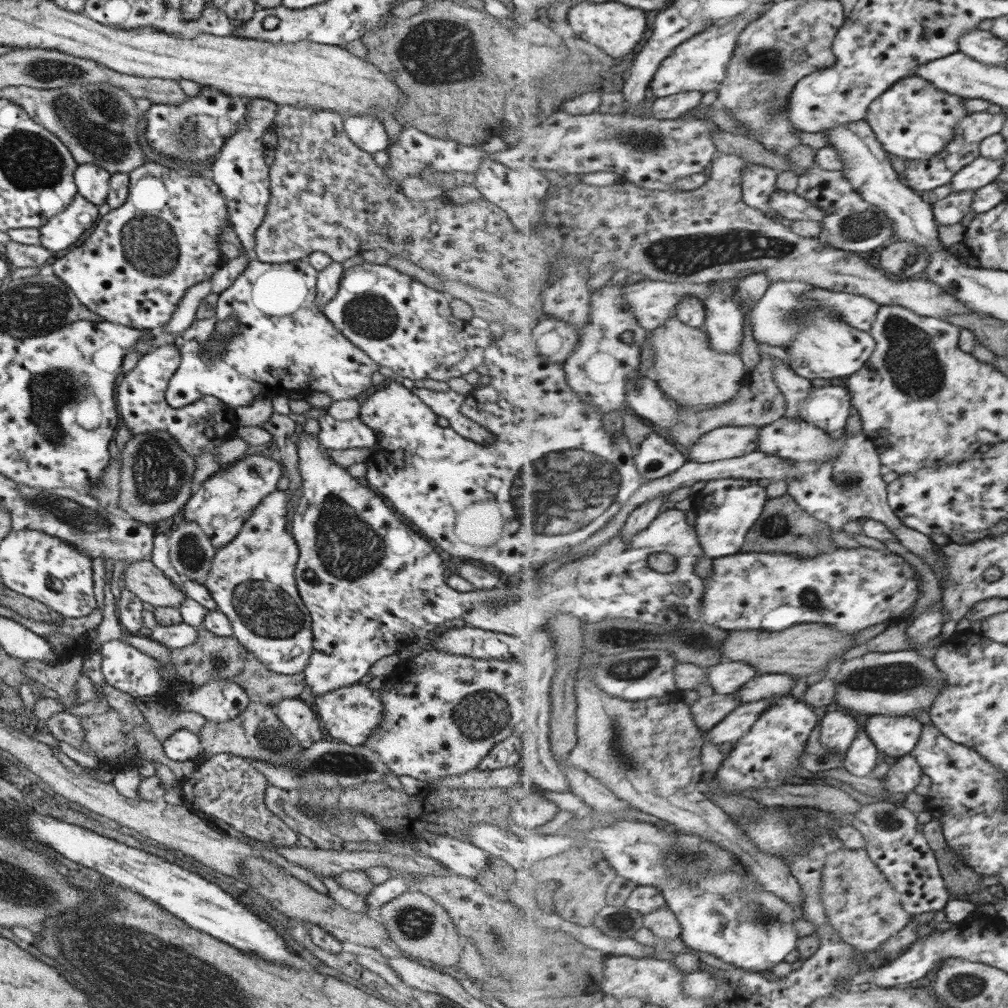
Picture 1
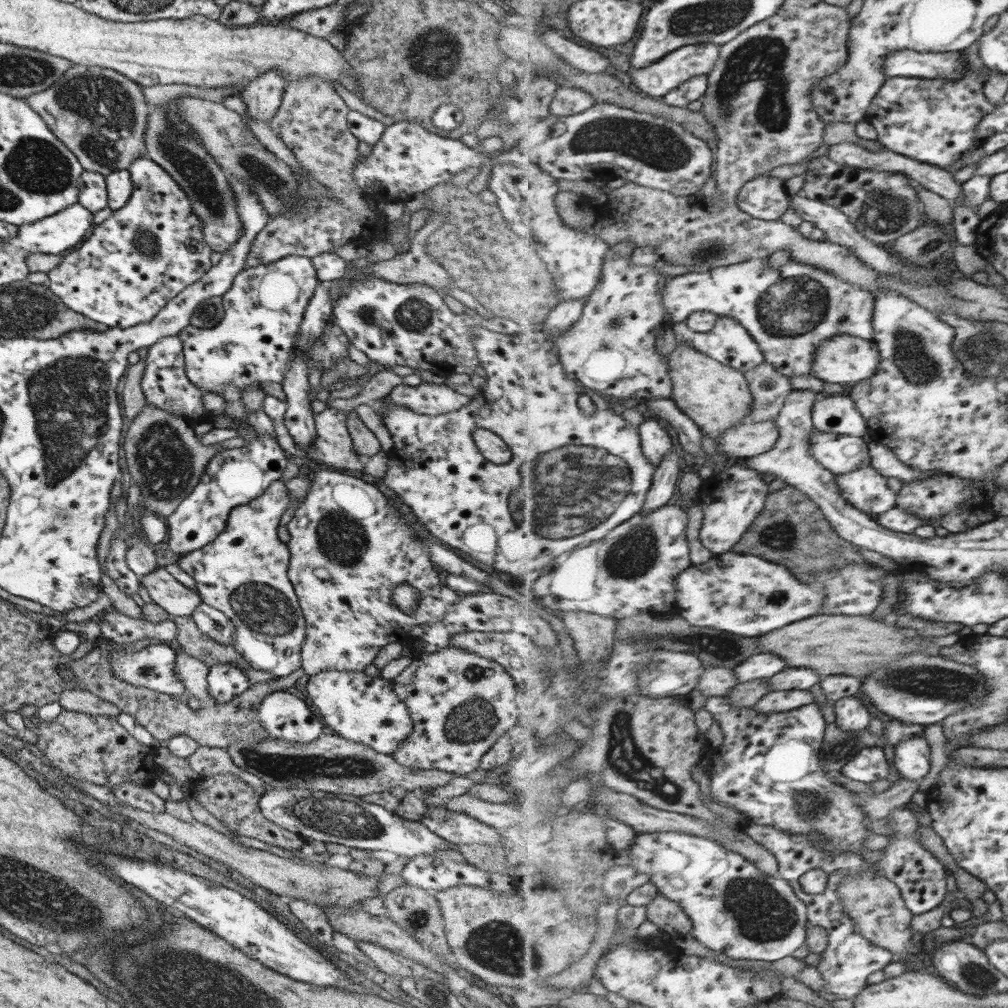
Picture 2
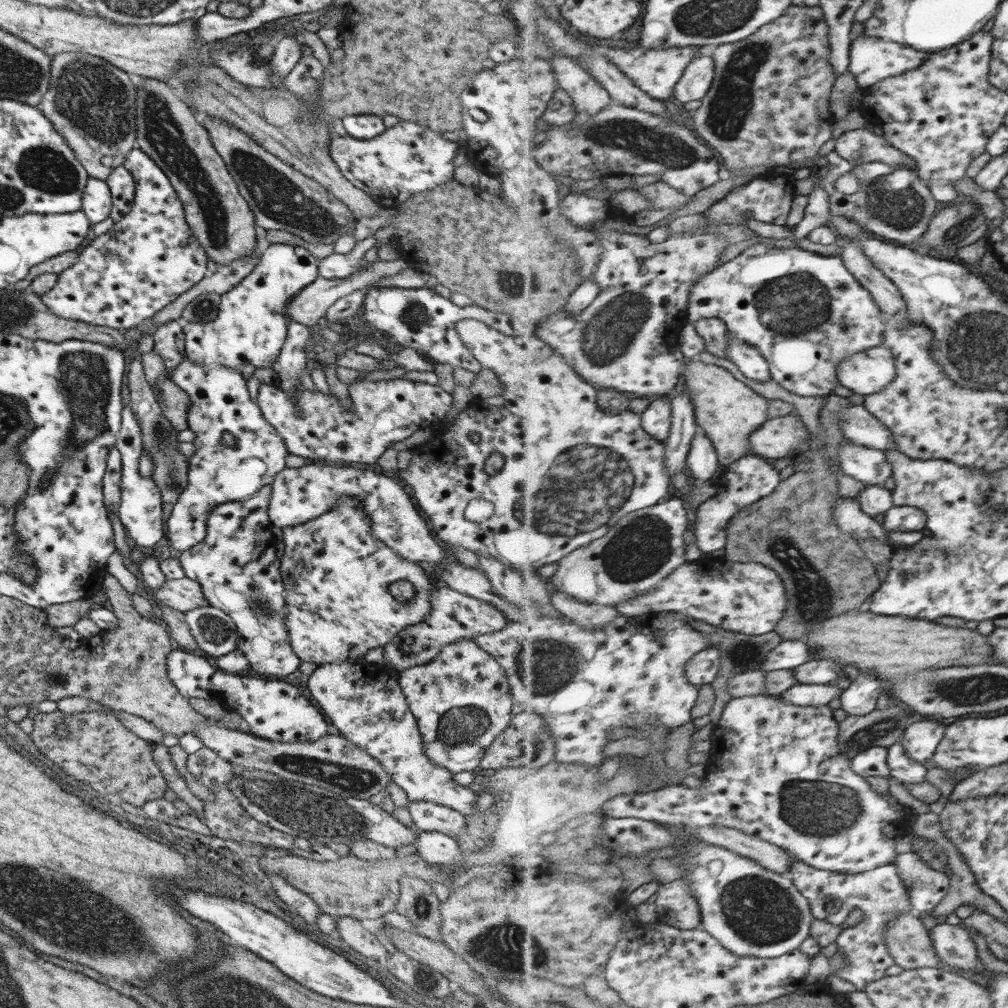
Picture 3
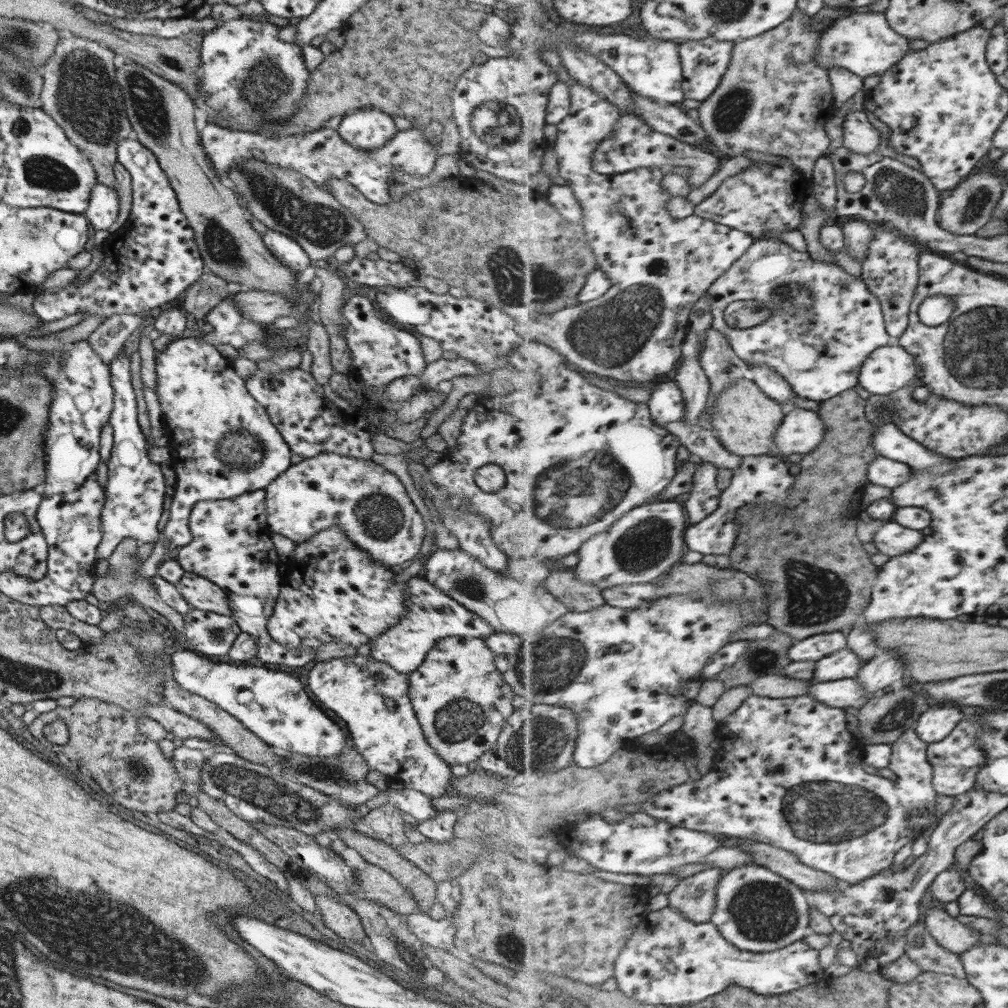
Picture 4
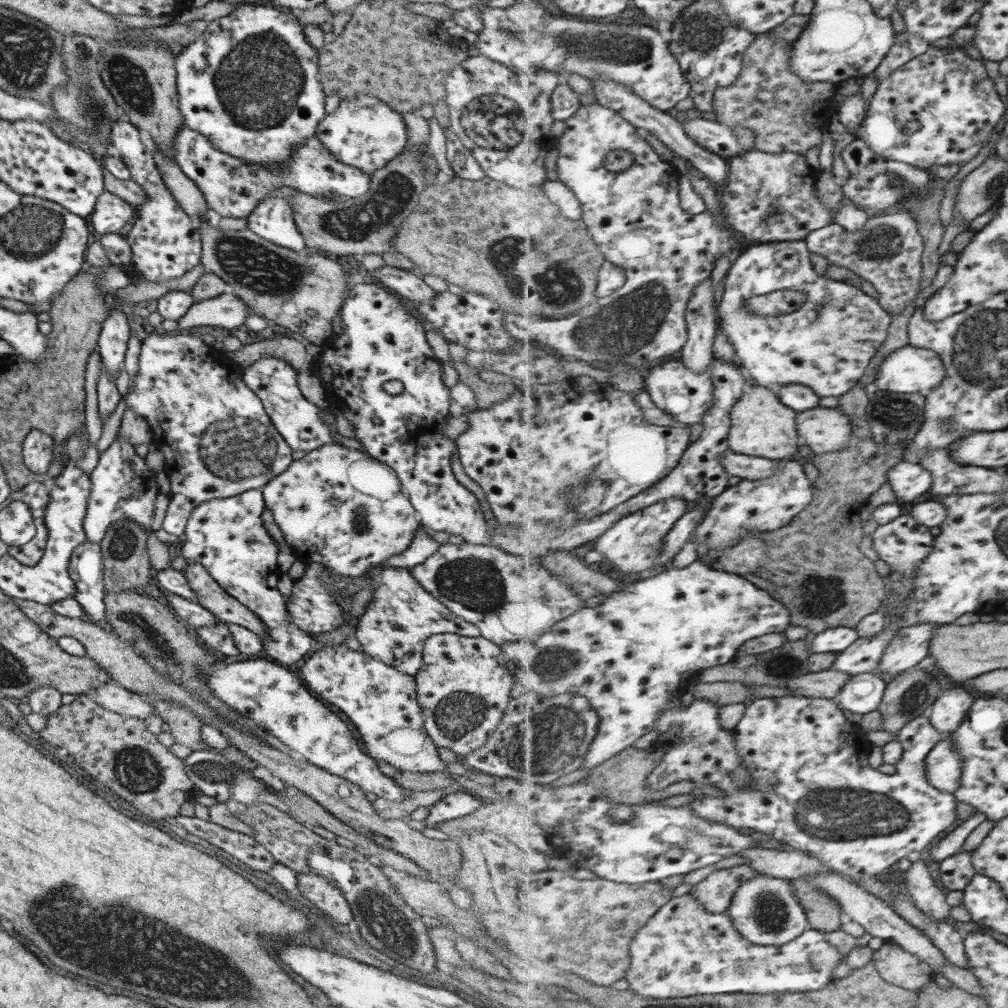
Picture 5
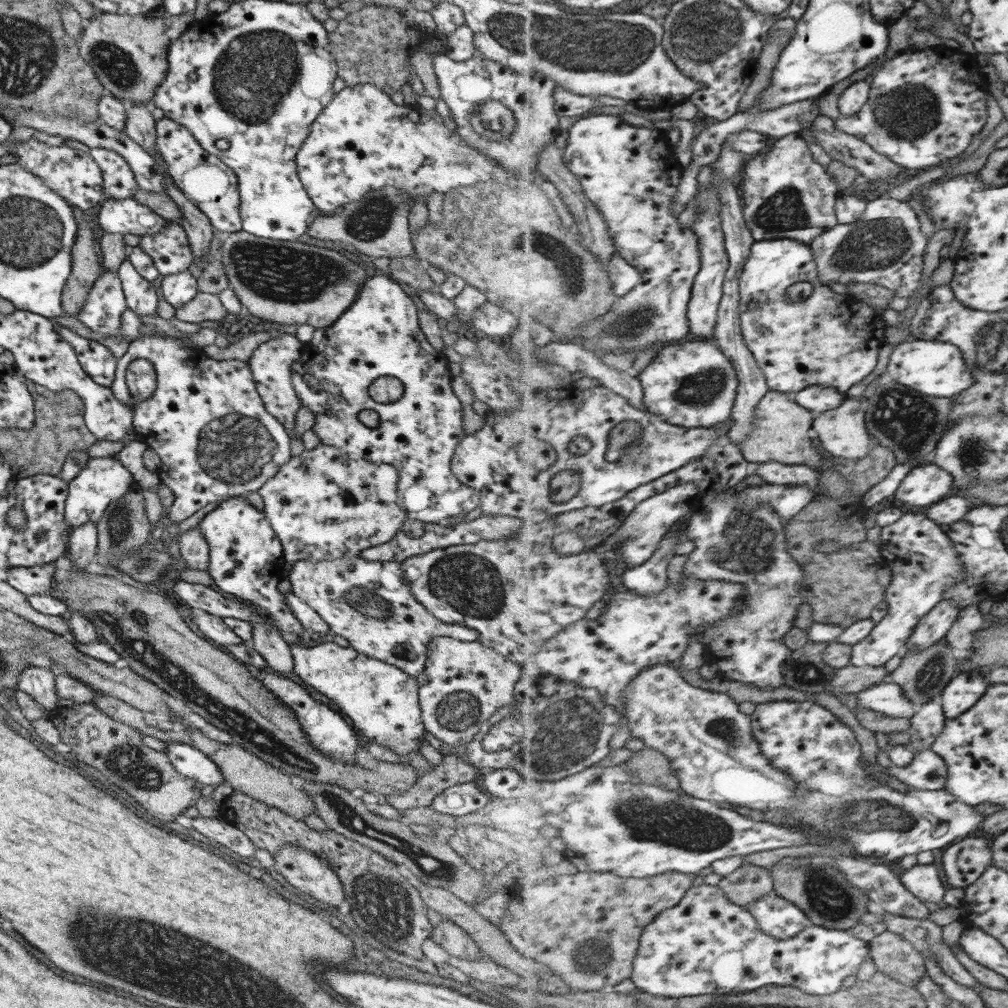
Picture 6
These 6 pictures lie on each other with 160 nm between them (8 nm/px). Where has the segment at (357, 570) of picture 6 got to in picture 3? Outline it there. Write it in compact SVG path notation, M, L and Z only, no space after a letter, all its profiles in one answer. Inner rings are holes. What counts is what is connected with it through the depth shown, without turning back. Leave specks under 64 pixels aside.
M432 587L430 592L430 611L427 616L417 624L403 627L383 646L384 664L395 668L397 671L406 668L427 664L441 648L457 640L472 639L475 635L489 634L501 630L508 620L500 610L489 603L472 599L460 592L455 592L447 587Z

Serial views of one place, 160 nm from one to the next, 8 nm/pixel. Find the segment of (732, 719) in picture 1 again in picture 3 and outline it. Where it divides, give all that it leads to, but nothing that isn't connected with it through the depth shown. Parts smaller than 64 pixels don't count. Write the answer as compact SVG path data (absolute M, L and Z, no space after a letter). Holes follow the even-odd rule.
M835 682L829 684L797 684L786 690L782 699L795 706L823 706L829 704L833 698L840 698L843 688Z

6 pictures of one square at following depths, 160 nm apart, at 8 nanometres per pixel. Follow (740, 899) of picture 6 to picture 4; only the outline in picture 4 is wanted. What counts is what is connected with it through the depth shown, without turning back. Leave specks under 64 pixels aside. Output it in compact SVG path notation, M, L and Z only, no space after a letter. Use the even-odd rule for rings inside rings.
M710 867L685 877L668 893L669 905L678 908L697 924L712 921L716 909L716 888L727 871Z

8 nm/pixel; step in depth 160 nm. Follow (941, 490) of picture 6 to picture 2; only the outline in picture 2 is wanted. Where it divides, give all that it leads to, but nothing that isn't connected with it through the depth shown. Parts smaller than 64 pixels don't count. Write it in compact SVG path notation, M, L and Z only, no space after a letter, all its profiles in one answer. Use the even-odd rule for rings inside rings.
M815 429L811 436L811 453L825 468L836 475L863 465L871 465L871 451L863 438L826 433Z

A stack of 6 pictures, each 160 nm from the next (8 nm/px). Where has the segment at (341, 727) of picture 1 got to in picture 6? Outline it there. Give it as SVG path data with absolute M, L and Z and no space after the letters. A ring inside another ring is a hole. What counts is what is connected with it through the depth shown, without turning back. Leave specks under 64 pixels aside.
M332 642L301 647L288 644L292 658L292 675L303 685L315 686L325 698L339 704L341 712L359 730L366 744L385 746L407 763L409 754L417 754L417 744L423 739L424 728L418 705L417 683L383 661L358 654L351 647L339 647Z

